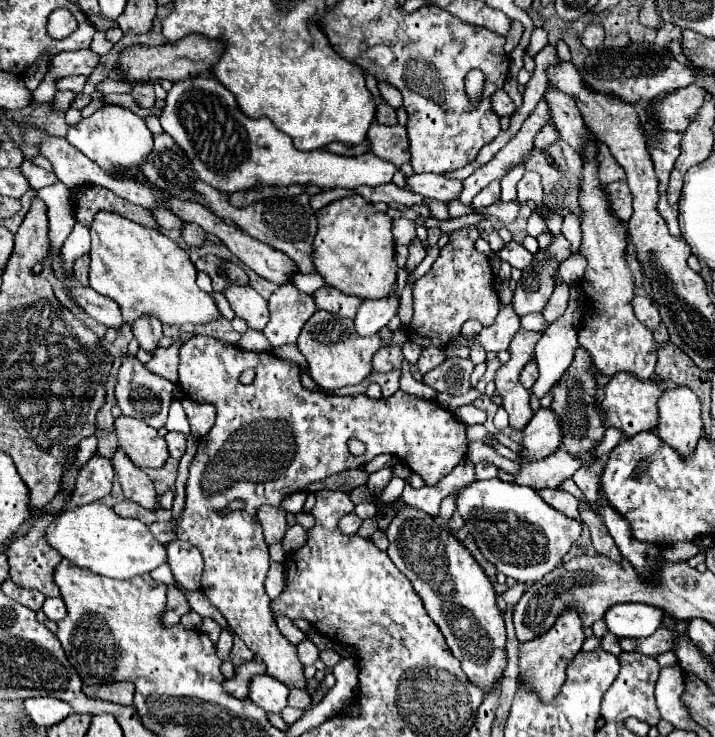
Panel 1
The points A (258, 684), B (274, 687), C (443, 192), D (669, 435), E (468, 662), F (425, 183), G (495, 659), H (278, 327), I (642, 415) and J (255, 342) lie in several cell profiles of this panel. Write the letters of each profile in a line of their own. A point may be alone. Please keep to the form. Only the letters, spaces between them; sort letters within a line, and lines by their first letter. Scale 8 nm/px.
A B
C F
D
E G
H
I
J

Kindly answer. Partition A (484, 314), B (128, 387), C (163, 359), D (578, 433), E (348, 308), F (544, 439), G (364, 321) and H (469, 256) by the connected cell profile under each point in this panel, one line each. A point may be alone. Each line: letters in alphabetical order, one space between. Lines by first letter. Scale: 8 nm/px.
A H
B
C
D
E
F
G

